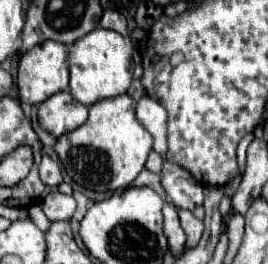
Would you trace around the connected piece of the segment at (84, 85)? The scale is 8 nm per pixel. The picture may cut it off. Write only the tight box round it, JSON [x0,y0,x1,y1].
[69,27,132,105]

